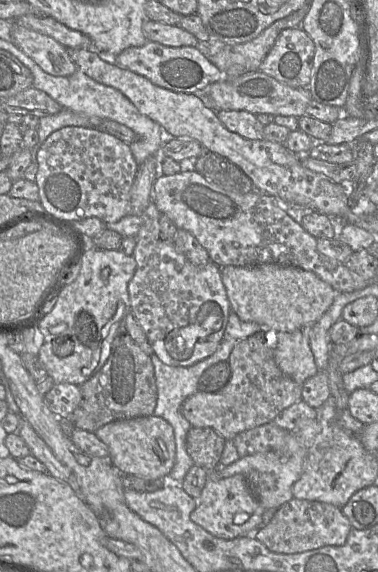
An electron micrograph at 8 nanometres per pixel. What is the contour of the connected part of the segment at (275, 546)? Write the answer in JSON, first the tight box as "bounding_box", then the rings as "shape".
{"bounding_box":[252,498,352,553],"shape":[[[292,498],[281,505],[270,521],[252,535],[276,553],[301,553],[326,545],[343,545],[352,525],[342,509],[331,503]]]}

